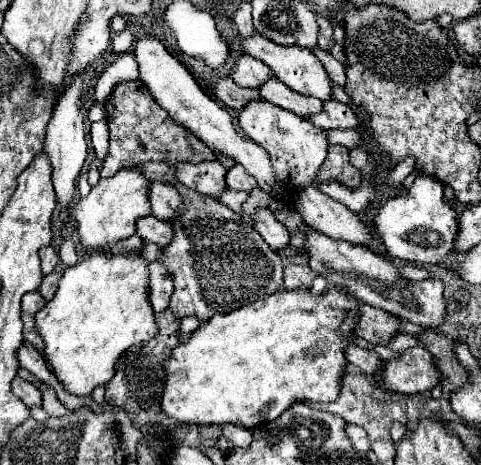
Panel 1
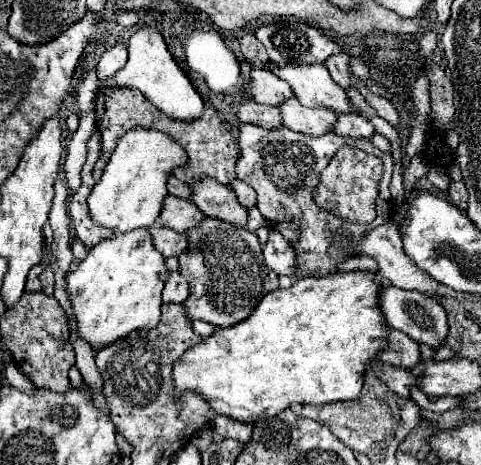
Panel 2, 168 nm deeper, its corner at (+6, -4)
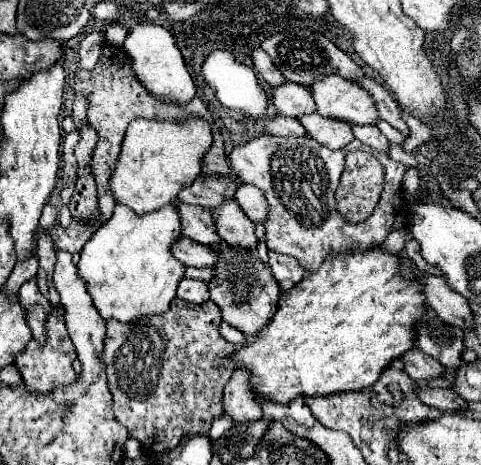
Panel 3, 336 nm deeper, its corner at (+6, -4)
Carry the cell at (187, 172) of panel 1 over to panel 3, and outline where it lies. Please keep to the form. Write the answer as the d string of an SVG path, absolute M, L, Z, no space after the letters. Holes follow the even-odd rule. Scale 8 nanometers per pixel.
M228 200L222 206L218 206L216 210L212 210L212 216L216 218L220 238L230 246L240 246L248 250L254 250L258 246L258 238L254 234L254 222L242 212L236 200Z

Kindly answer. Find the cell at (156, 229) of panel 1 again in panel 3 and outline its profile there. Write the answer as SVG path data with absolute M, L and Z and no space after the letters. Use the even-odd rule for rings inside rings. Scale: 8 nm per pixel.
M184 236L172 246L172 252L184 266L214 268L214 264L216 264L216 254L210 246L198 244L198 242L184 238Z

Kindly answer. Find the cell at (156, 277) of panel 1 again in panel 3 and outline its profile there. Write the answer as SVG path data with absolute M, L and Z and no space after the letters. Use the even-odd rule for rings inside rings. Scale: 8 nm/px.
M184 278L178 286L178 298L194 302L194 304L202 304L208 300L208 284L202 280Z

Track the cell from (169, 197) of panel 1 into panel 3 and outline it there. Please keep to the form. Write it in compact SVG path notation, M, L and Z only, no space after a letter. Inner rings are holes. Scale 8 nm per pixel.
M178 204L178 212L182 218L182 234L200 242L204 246L220 244L222 238L216 232L216 220L212 212L206 208L196 208L190 204Z

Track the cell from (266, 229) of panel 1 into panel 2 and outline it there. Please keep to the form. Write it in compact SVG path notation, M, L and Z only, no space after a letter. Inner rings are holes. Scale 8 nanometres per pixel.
M276 236L276 238L268 238L268 242L262 246L264 252L264 260L266 264L278 272L278 274L286 274L286 276L294 276L294 248L288 244L288 240L284 240L284 236Z

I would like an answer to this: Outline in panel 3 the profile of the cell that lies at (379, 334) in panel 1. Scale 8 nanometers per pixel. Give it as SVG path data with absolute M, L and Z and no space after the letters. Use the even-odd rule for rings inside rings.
M408 350L404 356L404 370L408 372L408 376L412 376L412 380L416 382L424 382L424 380L432 380L432 378L440 378L444 374L450 374L446 370L446 366L442 366L438 360L434 360L432 356L426 356L420 350Z

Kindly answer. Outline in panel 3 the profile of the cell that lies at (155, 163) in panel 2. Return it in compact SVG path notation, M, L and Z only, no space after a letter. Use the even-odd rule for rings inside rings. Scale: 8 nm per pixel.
M188 116L184 122L158 122L158 120L144 120L144 118L130 122L126 130L126 138L122 142L122 152L120 152L116 170L110 180L110 190L116 202L128 204L136 214L154 212L174 202L178 192L200 176L204 152L208 152L210 146L212 146L212 126L200 120L200 116Z

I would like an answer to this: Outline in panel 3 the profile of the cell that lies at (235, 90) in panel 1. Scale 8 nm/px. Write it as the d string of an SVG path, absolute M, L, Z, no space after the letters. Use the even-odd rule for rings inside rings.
M276 116L268 120L266 130L274 136L296 136L296 138L308 136L306 128L296 118L288 118L288 116Z

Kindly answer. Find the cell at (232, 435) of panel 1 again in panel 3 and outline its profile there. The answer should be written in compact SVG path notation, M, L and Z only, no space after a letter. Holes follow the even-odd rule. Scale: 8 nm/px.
M234 368L230 382L224 388L224 412L234 418L236 424L254 422L262 416L256 392L250 386L250 372Z

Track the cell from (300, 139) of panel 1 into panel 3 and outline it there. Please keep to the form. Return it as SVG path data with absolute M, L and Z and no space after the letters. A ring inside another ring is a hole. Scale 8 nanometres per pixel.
M264 134L236 146L230 154L230 166L234 176L238 176L242 184L260 188L270 204L270 214L264 222L268 248L272 252L296 258L308 272L316 272L330 254L372 248L374 242L382 244L390 232L404 228L408 222L408 206L400 192L406 166L392 160L390 156L370 150L358 140L350 142L344 150L330 150L306 136L280 138ZM354 150L364 150L378 158L378 162L384 166L384 190L368 220L360 224L346 224L344 216L340 216L340 212L336 210L334 192L344 170L344 158L348 152Z

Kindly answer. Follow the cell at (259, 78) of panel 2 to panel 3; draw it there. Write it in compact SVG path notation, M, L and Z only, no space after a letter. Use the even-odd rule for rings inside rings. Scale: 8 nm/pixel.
M294 82L274 88L272 102L280 114L292 116L292 118L300 118L316 112L316 102L312 100L312 94L308 92L308 88Z

